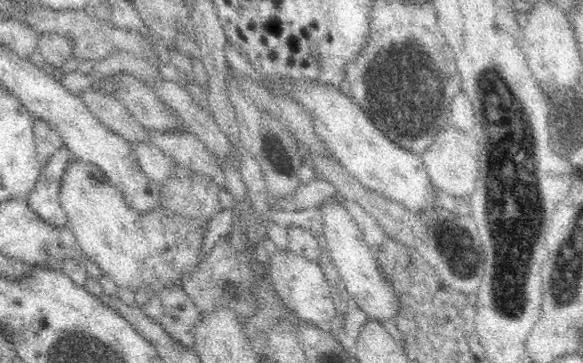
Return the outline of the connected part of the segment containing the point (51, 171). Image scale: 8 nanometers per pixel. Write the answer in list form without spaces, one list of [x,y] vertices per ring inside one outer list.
[[[62,143],[42,169],[35,188],[28,196],[29,208],[53,228],[63,228],[68,223],[59,202],[59,193],[63,175],[71,160],[68,148]]]

